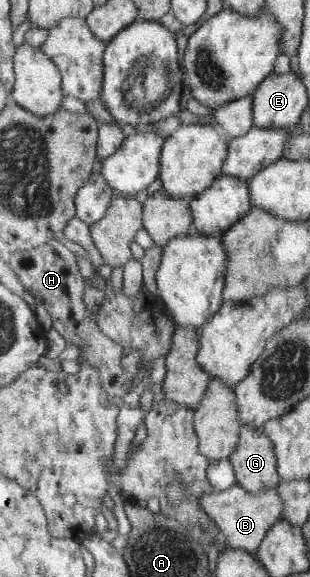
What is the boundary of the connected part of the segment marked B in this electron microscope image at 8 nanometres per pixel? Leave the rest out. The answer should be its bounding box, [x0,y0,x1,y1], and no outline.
[199,482,285,555]

